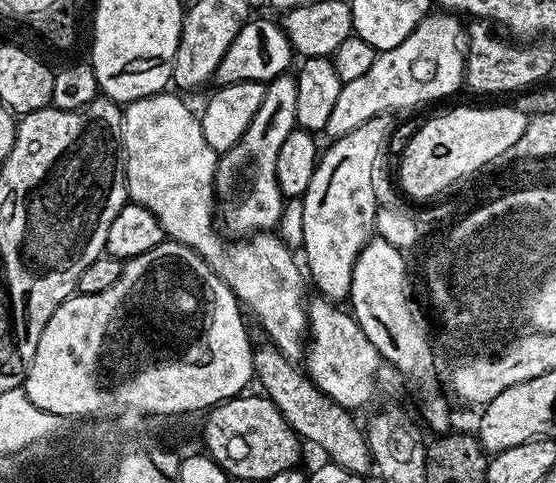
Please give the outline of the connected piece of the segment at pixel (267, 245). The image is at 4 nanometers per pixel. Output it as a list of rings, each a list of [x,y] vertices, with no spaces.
[[[165,90],[138,98],[123,109],[120,121],[124,139],[122,163],[129,201],[150,210],[167,239],[194,249],[218,273],[222,282],[226,282],[241,305],[260,319],[265,334],[272,339],[269,341],[281,354],[290,361],[299,361],[299,356],[301,359],[306,352],[308,332],[301,265],[299,268],[291,250],[278,237],[272,236],[276,234],[236,238],[228,248],[229,241],[218,231],[214,219],[218,208],[218,154],[210,142],[206,142],[206,134],[202,134],[199,115],[170,93]]]

